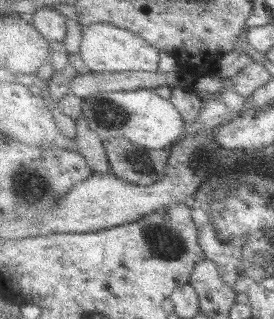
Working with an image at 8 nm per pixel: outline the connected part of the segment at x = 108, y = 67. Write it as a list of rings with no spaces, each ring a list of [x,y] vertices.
[[[96,23],[83,31],[82,60],[95,73],[158,72],[160,49],[141,37],[139,33],[111,23]]]

